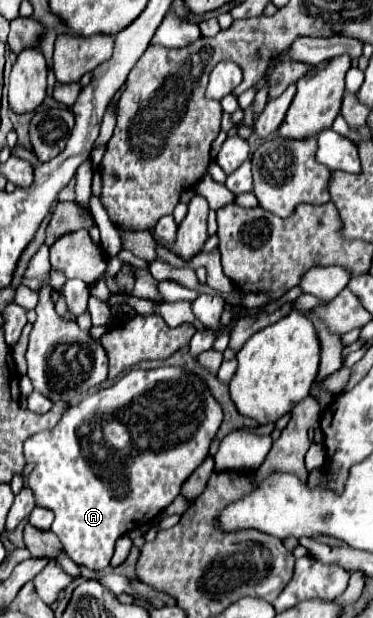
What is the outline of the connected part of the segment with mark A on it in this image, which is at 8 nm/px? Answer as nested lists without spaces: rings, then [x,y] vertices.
[[[161,366],[161,368],[155,368],[155,370],[131,370],[129,374],[125,374],[121,380],[117,380],[113,386],[109,388],[103,388],[99,392],[95,392],[93,396],[81,400],[79,404],[75,406],[69,406],[61,420],[57,422],[57,426],[53,430],[45,430],[45,432],[39,432],[39,434],[33,434],[27,438],[25,442],[25,460],[29,464],[33,464],[33,470],[27,478],[27,484],[31,486],[33,490],[33,496],[35,496],[35,506],[41,506],[41,508],[47,508],[53,512],[55,520],[53,520],[53,526],[51,526],[51,532],[61,540],[67,556],[77,564],[77,566],[85,566],[89,570],[103,570],[105,566],[109,566],[111,562],[111,554],[113,554],[113,546],[115,546],[115,540],[123,534],[127,534],[129,530],[133,528],[139,528],[147,522],[151,522],[153,518],[157,518],[177,496],[179,496],[179,490],[183,486],[183,482],[193,474],[193,470],[207,458],[209,454],[209,444],[211,440],[215,438],[219,426],[223,422],[223,410],[221,410],[221,404],[211,396],[207,384],[193,372],[187,372],[185,368],[181,366]]]

